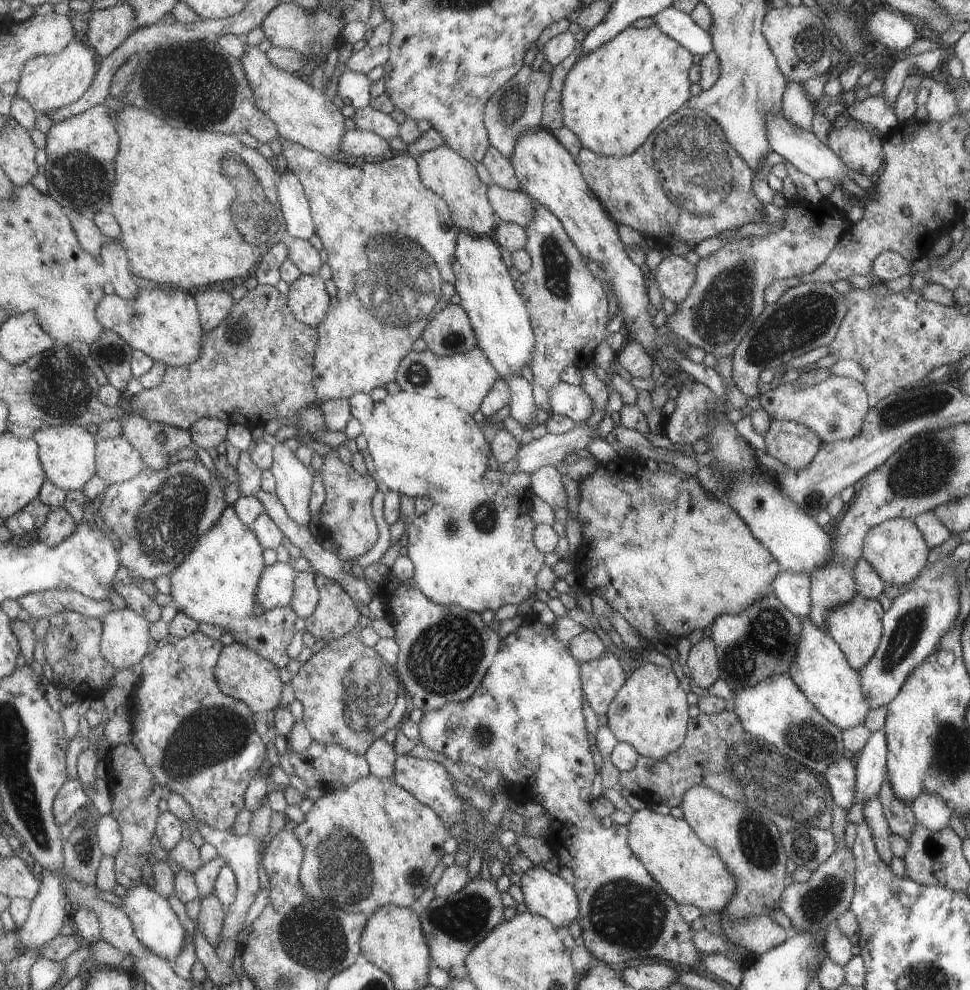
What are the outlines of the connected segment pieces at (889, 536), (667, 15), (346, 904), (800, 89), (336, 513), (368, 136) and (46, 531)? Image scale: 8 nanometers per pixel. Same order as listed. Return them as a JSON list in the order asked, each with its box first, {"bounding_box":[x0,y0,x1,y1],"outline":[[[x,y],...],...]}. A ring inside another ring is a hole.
[{"bounding_box":[863,518,928,586],"outline":[[[894,518],[875,525],[863,543],[863,559],[871,563],[887,586],[902,586],[915,580],[928,560],[928,544],[914,519]]]},{"bounding_box":[652,6,713,56],"outline":[[[668,6],[652,16],[654,24],[686,47],[692,54],[706,56],[713,50],[712,33],[700,28],[685,12]]]},{"bounding_box":[290,774,446,917],"outline":[[[372,774],[356,778],[343,790],[324,793],[313,802],[304,821],[291,824],[290,829],[304,847],[303,866],[300,866],[300,884],[304,892],[310,898],[325,899],[348,913],[362,913],[368,917],[386,904],[410,907],[426,890],[428,876],[444,856],[442,844],[446,840],[444,822],[436,810],[398,786],[395,780]]]},{"bounding_box":[784,82,815,130],"outline":[[[788,82],[784,92],[784,118],[800,130],[812,130],[815,104],[809,100],[804,91],[804,82]]]},{"bounding_box":[317,449,378,562],"outline":[[[336,449],[323,458],[320,466],[320,476],[325,486],[326,499],[320,510],[320,524],[317,528],[317,538],[321,541],[330,541],[332,552],[342,562],[358,560],[366,554],[378,540],[378,524],[372,513],[372,498],[377,488],[374,475],[362,476],[354,470],[351,463],[342,462]]]},{"bounding_box":[341,129,391,158],"outline":[[[353,129],[344,134],[341,151],[355,157],[380,158],[391,150],[389,140],[384,140],[372,132]]]},{"bounding_box":[39,506,79,546],"outline":[[[64,506],[54,509],[46,524],[39,531],[39,540],[48,546],[60,546],[78,530],[79,522],[75,516]]]}]

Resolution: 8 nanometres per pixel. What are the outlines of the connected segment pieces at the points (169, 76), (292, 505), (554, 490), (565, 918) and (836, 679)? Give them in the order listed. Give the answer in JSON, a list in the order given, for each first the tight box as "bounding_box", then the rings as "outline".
[{"bounding_box":[117,41,279,144],"outline":[[[217,41],[172,42],[158,46],[150,52],[142,52],[132,76],[132,84],[117,100],[122,104],[153,112],[173,127],[226,134],[250,134],[260,144],[272,144],[279,136],[276,123],[256,106],[255,94],[252,92],[251,83],[248,82],[240,59],[228,54]]]},{"bounding_box":[271,442,314,526],"outline":[[[274,442],[271,472],[275,478],[277,497],[287,510],[287,515],[300,526],[308,526],[310,496],[314,475],[284,442]]]},{"bounding_box":[531,465,567,508],"outline":[[[544,465],[531,474],[531,490],[535,496],[554,508],[567,508],[566,490],[562,484],[562,469]]]},{"bounding_box":[518,865,579,931],"outline":[[[542,865],[528,870],[518,884],[528,912],[548,918],[563,931],[579,916],[579,893],[575,886]]]},{"bounding_box":[790,618,870,730],"outline":[[[800,618],[802,638],[798,646],[798,656],[792,662],[790,675],[804,691],[807,698],[819,709],[834,726],[840,730],[854,728],[863,724],[870,712],[867,694],[864,694],[863,682],[859,671],[851,666],[847,655],[829,632],[816,628],[810,618]]]}]

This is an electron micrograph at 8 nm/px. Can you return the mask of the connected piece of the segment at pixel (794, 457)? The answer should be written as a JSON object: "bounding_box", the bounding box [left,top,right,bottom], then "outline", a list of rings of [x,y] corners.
{"bounding_box":[763,420,823,470],"outline":[[[774,420],[763,436],[766,454],[780,460],[787,468],[802,470],[822,448],[823,439],[800,422]]]}

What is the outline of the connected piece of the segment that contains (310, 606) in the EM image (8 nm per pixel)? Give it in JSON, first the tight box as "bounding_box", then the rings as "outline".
{"bounding_box":[291,567,319,619],"outline":[[[312,567],[299,570],[296,574],[295,594],[292,596],[291,608],[300,618],[307,619],[319,602],[319,588],[315,582]]]}

